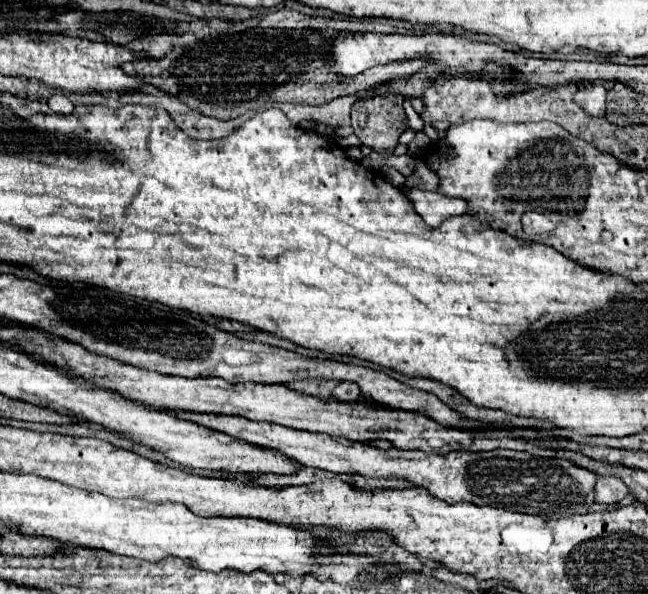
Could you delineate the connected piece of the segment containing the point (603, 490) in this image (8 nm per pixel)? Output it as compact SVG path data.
M615 477L597 479L597 489L595 489L597 503L619 503L625 497L629 497L629 491L621 479L615 479Z

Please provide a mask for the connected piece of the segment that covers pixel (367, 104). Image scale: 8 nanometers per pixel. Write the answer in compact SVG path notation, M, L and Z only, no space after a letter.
M383 95L359 101L351 111L351 127L359 141L379 155L393 153L401 133L407 129L403 97Z

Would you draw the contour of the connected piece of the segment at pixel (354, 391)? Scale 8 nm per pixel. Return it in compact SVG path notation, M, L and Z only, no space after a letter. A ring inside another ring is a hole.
M337 383L337 387L333 389L333 397L337 401L345 401L345 403L351 403L351 401L357 401L361 395L359 387L355 383Z

